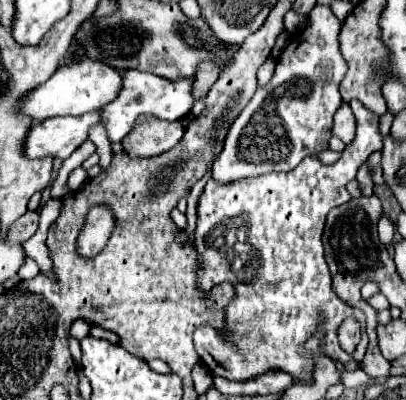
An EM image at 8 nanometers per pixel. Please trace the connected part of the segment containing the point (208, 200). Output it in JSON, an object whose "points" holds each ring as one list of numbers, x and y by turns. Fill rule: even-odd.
{"points":[[360,100,350,102,352,112,356,116,358,128,356,138,352,144,346,146,342,158,326,166,318,158,308,158,302,164,298,164,292,172,286,174,264,174,258,178,240,180,236,184,218,186,214,180,208,180,204,194,200,196,198,204,198,226,194,236,194,248,198,252,198,270,196,270,196,282,204,292,210,292,216,284,230,280,236,295,226,307,226,329,223,334,216,334,216,330,208,324,200,326,194,334,194,346,200,356,200,360,208,366,212,376,224,376,228,380,252,380,256,376,262,376,272,370,288,372,294,380,312,384,314,382,314,356,304,348,306,340,312,338,316,332,322,332,324,338,318,346,318,352,322,356,332,358,334,362,346,362,346,360,362,360,368,348,368,336,366,336,366,316,362,310,352,308,344,300,340,300,332,290,332,278,328,264,324,260,322,250,322,230,326,222,326,214,350,200,350,194,346,190,346,184,356,178,356,172,360,164,368,160,368,156,376,150,382,150,382,134,380,134,380,116,364,108],[232,260,248,260,244,264,244,282,242,272,236,272,232,268],[346,316,354,316,362,324,362,340,354,354,346,354,336,338,336,330,340,322]]}

